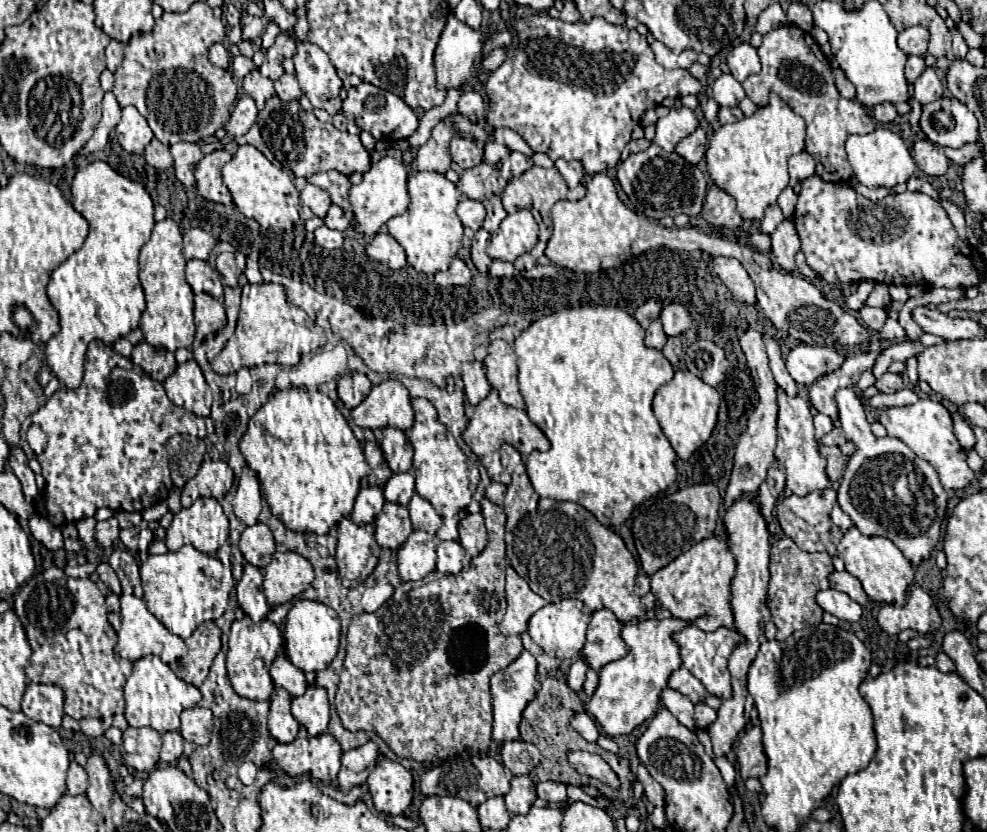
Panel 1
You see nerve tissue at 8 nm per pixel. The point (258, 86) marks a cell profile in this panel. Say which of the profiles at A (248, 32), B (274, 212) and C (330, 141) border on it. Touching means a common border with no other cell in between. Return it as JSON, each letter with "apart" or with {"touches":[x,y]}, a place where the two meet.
{"A":"apart","B":"apart","C":{"touches":[265,102]}}

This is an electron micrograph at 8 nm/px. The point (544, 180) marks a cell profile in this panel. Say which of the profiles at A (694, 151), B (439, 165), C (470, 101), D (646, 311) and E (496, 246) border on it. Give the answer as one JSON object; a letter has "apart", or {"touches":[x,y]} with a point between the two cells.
{"A":"apart","B":"apart","C":"apart","D":"apart","E":{"touches":[519,209]}}

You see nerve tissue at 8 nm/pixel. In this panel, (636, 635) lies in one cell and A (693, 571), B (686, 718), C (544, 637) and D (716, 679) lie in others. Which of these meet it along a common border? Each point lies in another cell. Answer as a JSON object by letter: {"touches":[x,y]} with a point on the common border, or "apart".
{"A":{"touches":[682,619]},"B":{"touches":[660,696]},"C":"apart","D":{"touches":[678,643]}}

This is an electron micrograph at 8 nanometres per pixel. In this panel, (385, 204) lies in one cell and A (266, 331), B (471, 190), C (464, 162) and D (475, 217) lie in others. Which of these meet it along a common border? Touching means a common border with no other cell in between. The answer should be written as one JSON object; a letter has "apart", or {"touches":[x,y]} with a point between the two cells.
{"A":"apart","B":"apart","C":"apart","D":"apart"}

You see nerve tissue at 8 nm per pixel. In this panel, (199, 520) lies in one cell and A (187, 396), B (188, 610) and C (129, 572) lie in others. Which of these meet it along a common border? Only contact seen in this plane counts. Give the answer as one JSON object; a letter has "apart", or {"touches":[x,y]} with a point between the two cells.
{"A":"apart","B":{"touches":[195,549]},"C":"apart"}

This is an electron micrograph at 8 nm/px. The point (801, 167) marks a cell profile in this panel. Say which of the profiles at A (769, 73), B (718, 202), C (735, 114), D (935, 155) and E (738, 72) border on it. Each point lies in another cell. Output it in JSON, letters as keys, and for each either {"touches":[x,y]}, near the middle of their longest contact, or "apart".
{"A":{"touches":[813,159]},"B":"apart","C":"apart","D":"apart","E":"apart"}

